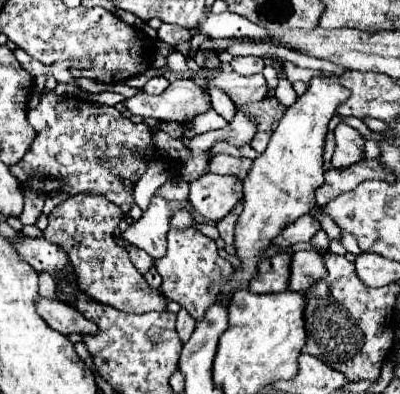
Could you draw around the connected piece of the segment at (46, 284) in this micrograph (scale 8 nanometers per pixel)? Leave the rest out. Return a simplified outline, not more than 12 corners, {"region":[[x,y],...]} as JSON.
{"region":[[49,273],[39,275],[39,295],[57,299]]}

